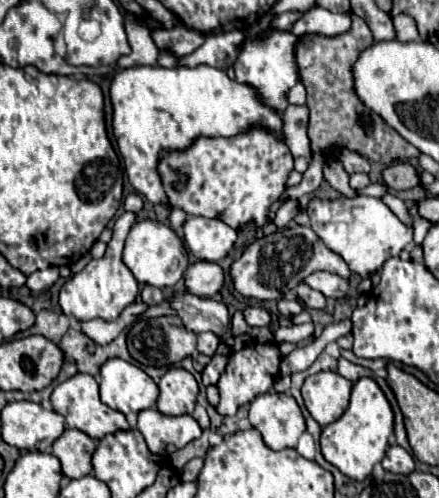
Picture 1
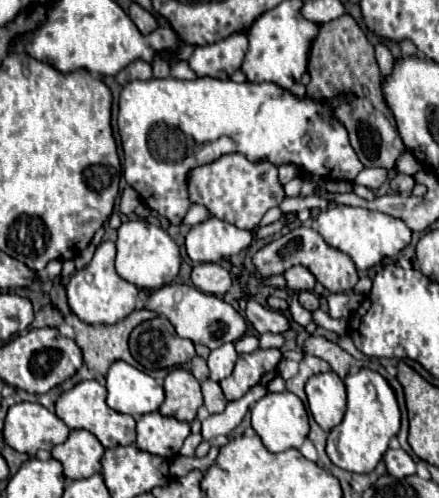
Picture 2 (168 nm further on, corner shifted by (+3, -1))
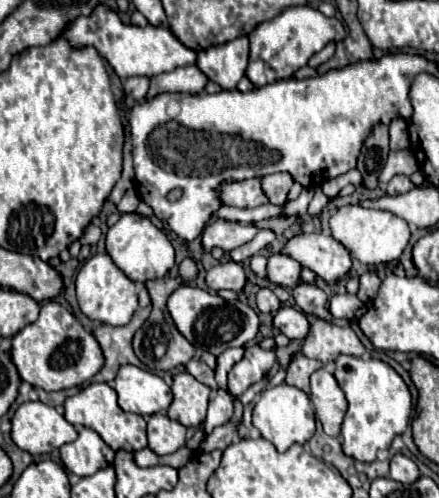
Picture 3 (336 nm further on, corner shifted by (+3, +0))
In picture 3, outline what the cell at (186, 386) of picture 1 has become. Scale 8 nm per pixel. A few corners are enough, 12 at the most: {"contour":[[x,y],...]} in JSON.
{"contour":[[192,374],[174,376],[168,416],[198,428],[210,388]]}

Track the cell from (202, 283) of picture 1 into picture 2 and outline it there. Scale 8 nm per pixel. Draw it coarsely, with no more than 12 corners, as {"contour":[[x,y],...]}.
{"contour":[[198,263],[192,283],[204,293],[224,295],[232,279],[218,263]]}

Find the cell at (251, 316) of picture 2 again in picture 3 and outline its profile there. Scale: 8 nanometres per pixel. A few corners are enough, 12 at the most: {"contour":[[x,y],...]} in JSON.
{"contour":[[282,306],[274,326],[292,340],[304,340],[310,332],[306,314]]}

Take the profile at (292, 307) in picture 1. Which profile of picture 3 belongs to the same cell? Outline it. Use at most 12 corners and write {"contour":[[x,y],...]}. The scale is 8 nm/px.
{"contour":[[260,288],[256,304],[260,312],[278,312],[280,300],[270,288]]}

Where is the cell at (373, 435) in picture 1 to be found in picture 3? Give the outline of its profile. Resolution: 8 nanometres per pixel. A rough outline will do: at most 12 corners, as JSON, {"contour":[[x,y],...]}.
{"contour":[[338,356],[344,454],[374,462],[406,430],[412,394],[390,364]]}

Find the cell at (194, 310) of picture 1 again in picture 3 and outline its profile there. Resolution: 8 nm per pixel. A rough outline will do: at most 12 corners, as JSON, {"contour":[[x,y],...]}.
{"contour":[[180,286],[168,310],[180,334],[220,356],[256,338],[254,308]]}

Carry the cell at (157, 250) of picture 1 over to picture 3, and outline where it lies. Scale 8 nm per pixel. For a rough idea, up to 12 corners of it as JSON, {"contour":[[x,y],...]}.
{"contour":[[136,212],[106,232],[106,252],[134,282],[174,266],[166,234]]}

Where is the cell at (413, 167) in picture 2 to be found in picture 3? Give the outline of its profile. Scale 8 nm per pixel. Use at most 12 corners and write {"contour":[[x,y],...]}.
{"contour":[[398,118],[390,124],[390,150],[410,146],[406,122]]}

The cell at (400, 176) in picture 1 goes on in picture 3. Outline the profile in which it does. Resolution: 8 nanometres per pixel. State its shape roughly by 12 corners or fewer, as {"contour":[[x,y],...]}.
{"contour":[[394,176],[386,194],[398,196],[414,188],[408,176]]}

